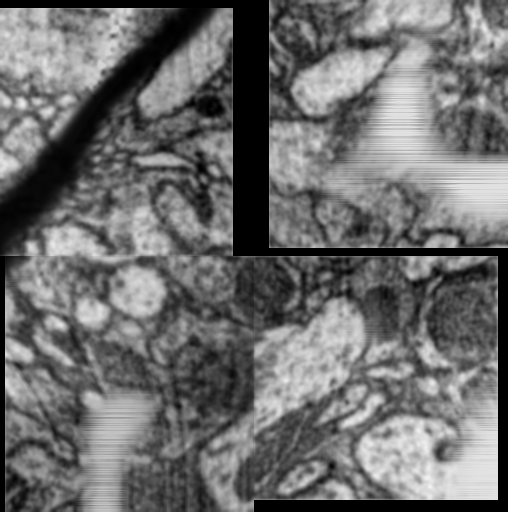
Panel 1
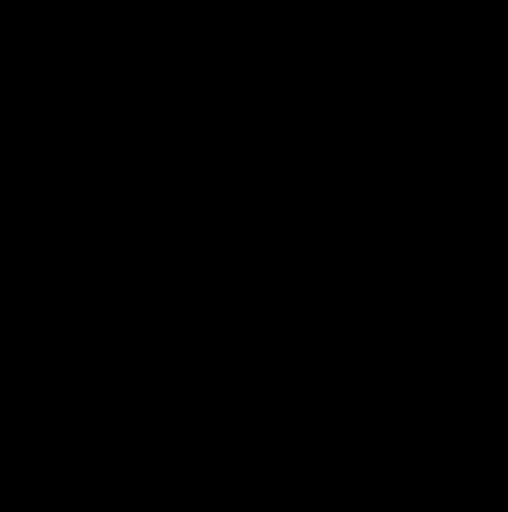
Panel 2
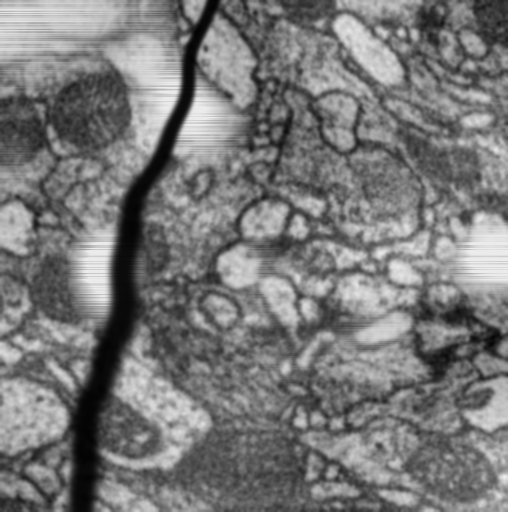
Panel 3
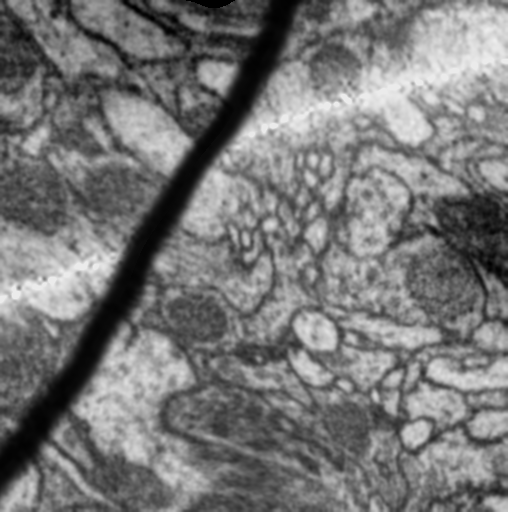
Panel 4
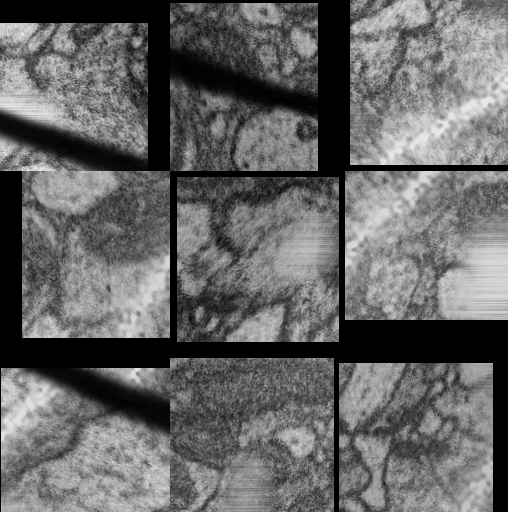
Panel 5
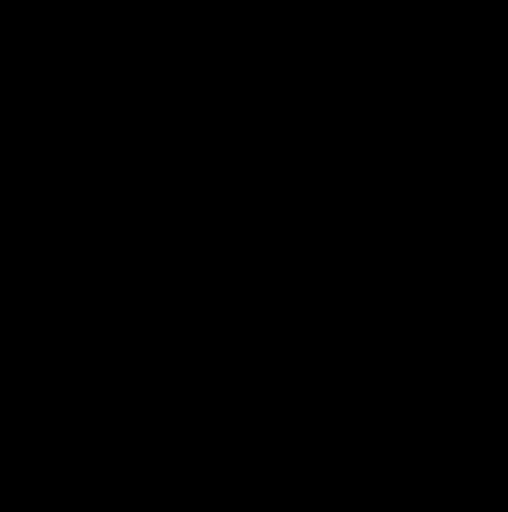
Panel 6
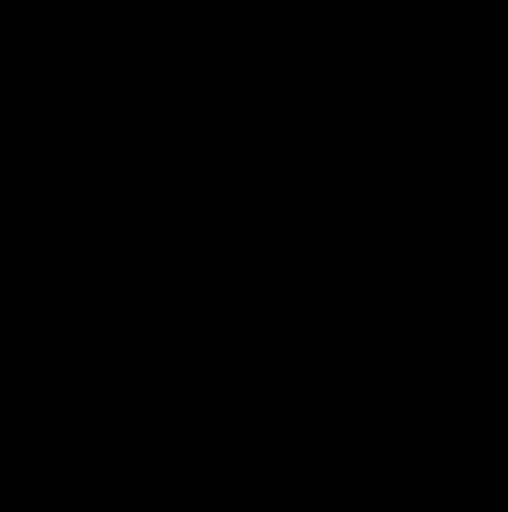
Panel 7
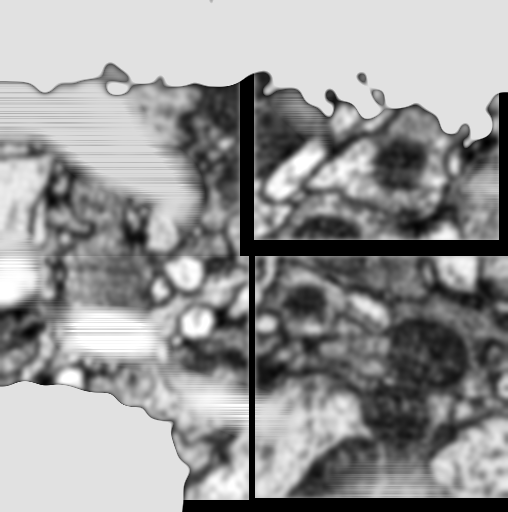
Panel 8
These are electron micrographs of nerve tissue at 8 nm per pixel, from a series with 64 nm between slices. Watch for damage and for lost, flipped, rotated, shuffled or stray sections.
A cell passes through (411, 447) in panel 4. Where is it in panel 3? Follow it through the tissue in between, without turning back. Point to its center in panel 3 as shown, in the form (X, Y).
(385, 331)

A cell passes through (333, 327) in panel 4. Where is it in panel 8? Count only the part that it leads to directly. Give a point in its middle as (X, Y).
(185, 274)

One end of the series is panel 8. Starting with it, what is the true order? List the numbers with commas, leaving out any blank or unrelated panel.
8, 5, 3, 1, 4

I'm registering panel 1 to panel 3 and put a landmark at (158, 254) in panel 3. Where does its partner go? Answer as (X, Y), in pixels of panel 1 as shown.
(244, 293)

